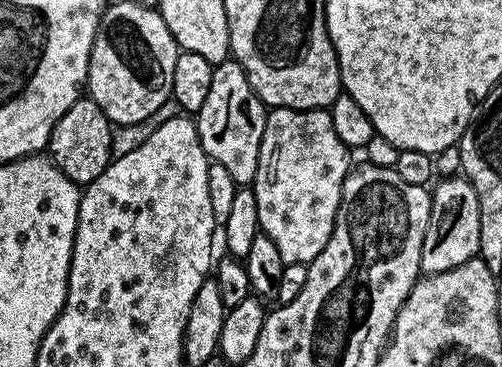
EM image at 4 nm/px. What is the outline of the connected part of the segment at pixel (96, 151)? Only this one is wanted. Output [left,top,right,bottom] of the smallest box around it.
[49,97,113,185]

